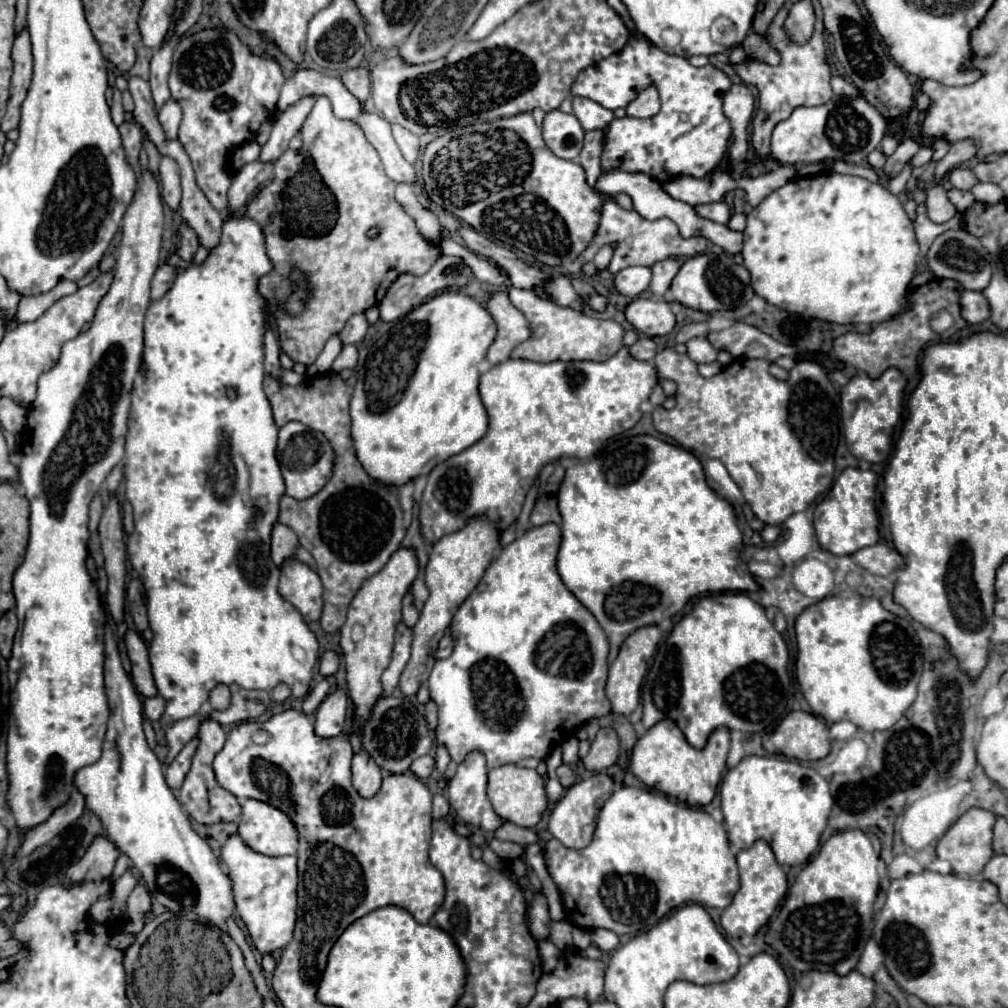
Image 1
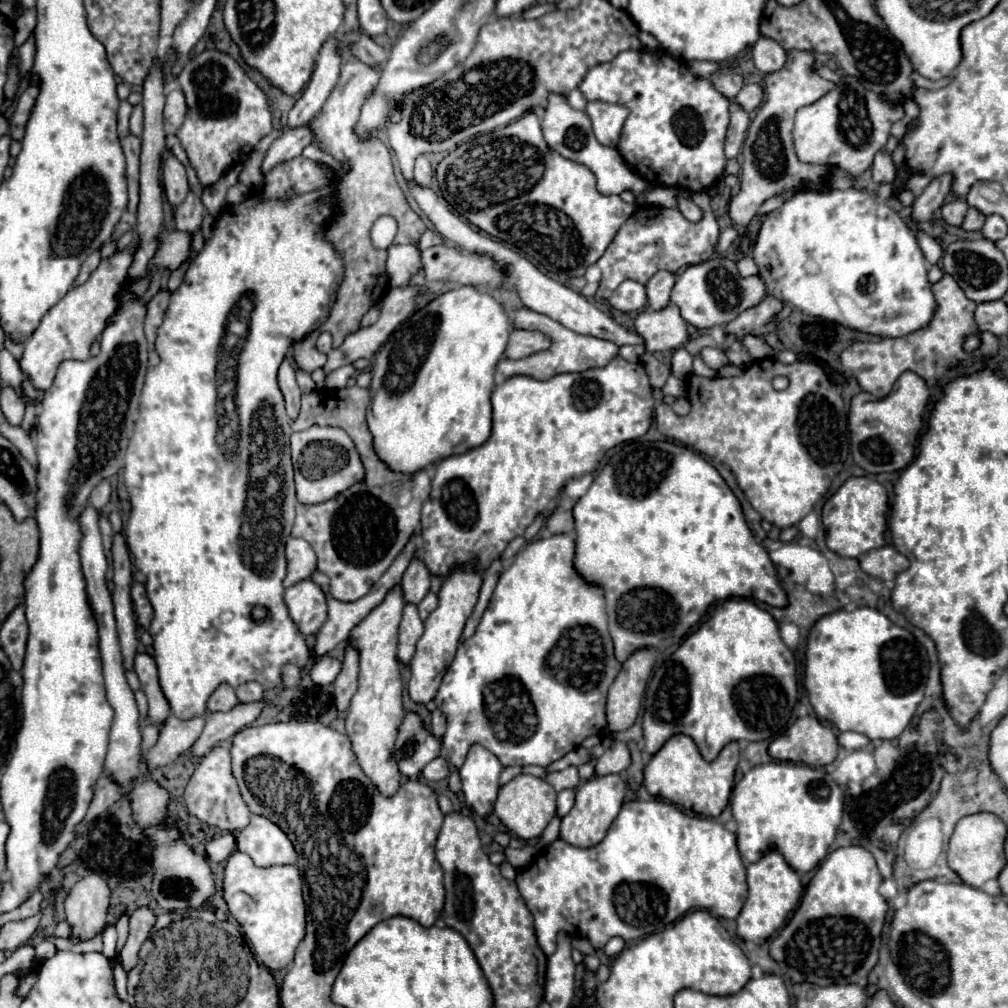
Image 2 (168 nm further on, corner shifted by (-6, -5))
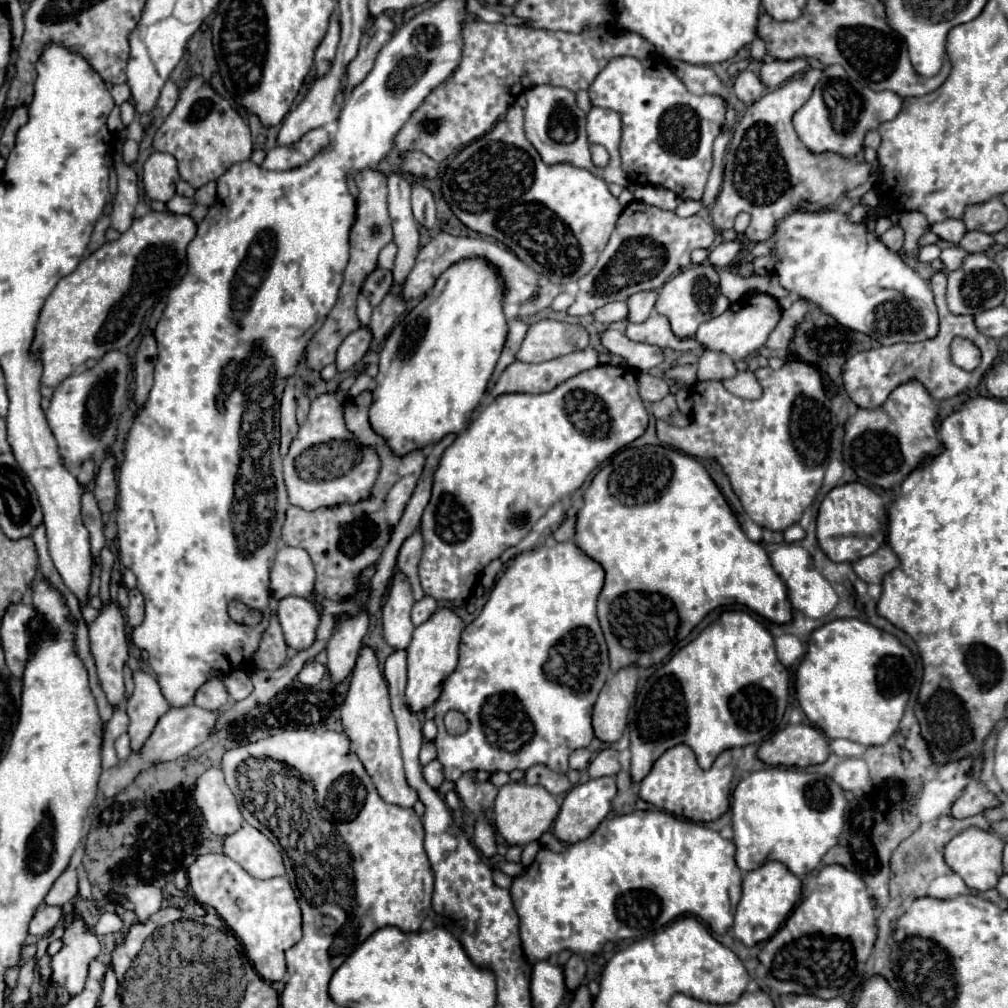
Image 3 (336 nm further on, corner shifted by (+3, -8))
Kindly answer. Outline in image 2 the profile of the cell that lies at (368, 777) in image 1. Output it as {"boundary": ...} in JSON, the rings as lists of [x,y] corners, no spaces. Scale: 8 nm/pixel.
{"boundary":[[[396,586],[384,598],[384,602],[376,606],[350,634],[350,642],[360,652],[360,674],[358,674],[358,690],[348,706],[346,734],[354,746],[354,754],[358,756],[358,764],[362,766],[364,774],[378,786],[378,790],[384,796],[394,796],[396,790],[400,788],[402,778],[398,764],[394,760],[394,742],[398,736],[398,728],[404,720],[402,680],[396,660],[402,608],[404,608],[402,588]]]}

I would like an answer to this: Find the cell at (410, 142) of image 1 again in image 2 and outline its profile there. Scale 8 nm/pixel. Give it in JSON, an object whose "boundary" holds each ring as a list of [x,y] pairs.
{"boundary":[[[420,156],[416,160],[416,170],[414,170],[414,178],[420,186],[430,186],[432,184],[432,178],[434,178],[434,170],[430,166],[430,162],[426,160],[426,156]]]}

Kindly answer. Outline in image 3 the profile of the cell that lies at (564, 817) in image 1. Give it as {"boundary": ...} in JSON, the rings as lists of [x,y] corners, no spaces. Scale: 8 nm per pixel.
{"boundary":[[[599,777],[599,779],[589,779],[587,783],[579,783],[575,785],[563,799],[561,811],[553,823],[555,829],[555,837],[567,845],[571,843],[579,843],[583,839],[587,839],[597,825],[607,817],[607,813],[611,811],[611,803],[617,795],[617,787],[615,787],[615,777]]]}

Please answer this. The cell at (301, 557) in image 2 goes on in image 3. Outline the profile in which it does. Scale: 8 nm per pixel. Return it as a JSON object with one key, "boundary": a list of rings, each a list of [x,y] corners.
{"boundary":[[[283,547],[277,551],[275,563],[271,565],[271,593],[275,599],[283,599],[287,595],[299,595],[309,599],[313,591],[313,581],[315,581],[315,569],[307,551],[299,547]]]}

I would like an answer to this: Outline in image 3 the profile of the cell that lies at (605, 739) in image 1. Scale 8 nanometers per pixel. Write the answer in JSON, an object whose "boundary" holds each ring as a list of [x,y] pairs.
{"boundary":[[[611,747],[599,751],[593,757],[593,761],[589,763],[589,767],[587,767],[589,777],[591,779],[597,779],[597,777],[605,777],[605,775],[617,775],[619,769],[621,769],[621,765],[617,761],[617,755],[619,753],[615,749],[611,749]]]}

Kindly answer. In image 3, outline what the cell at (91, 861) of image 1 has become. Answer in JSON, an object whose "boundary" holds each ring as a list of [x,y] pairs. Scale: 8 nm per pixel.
{"boundary":[[[73,917],[71,925],[65,927],[61,941],[63,947],[59,949],[57,955],[51,957],[51,969],[59,1001],[65,1003],[69,1001],[71,995],[81,993],[89,961],[97,957],[101,947],[95,933],[87,929],[83,917]]]}

